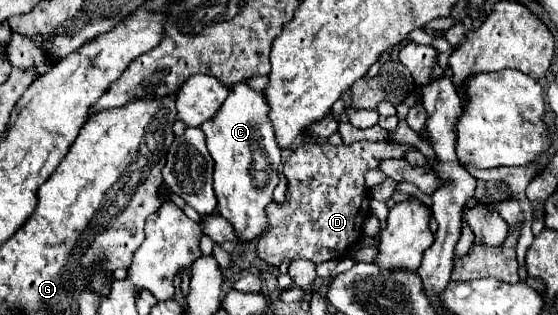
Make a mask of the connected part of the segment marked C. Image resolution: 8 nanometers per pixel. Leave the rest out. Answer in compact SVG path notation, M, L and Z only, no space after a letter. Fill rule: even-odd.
M241 81L231 87L219 113L201 125L207 149L215 163L213 191L217 197L217 211L231 223L241 247L255 243L265 235L269 225L265 207L273 201L273 189L279 183L277 167L281 163L281 149L275 145L273 127L267 113L269 107L263 93L249 89Z

